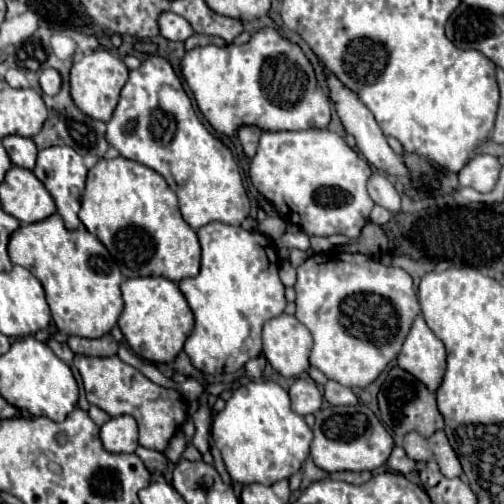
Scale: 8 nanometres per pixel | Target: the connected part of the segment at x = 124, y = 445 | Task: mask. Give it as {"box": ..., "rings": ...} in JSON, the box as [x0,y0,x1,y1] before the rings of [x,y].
{"box":[100,415,138,453],"rings":[[[132,415],[112,417],[100,427],[100,439],[110,453],[134,453],[138,447],[138,427]]]}

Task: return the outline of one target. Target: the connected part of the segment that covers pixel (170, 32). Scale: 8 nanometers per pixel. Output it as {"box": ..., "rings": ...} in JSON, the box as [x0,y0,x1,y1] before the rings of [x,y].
{"box":[158,13,194,41],"rings":[[[162,13],[158,23],[162,27],[162,37],[166,37],[170,41],[186,41],[188,37],[194,35],[192,25],[176,13]]]}

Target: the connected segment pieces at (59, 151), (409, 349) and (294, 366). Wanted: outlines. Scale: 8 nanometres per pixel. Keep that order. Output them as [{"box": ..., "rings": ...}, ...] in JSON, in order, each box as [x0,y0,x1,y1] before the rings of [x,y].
[{"box":[34,145,88,231],"rings":[[[66,145],[64,147],[48,147],[38,153],[34,175],[44,183],[44,187],[48,187],[48,193],[52,195],[52,199],[58,207],[58,215],[64,219],[68,231],[74,231],[82,225],[78,219],[78,211],[80,211],[80,197],[84,193],[86,173],[88,173],[88,169],[84,167],[82,155],[78,155],[72,147],[66,147]]]},{"box":[398,317,446,391],"rings":[[[422,317],[414,319],[414,325],[398,355],[398,365],[410,375],[416,375],[428,391],[438,391],[446,371],[446,349]]]},{"box":[264,315,312,377],"rings":[[[278,315],[270,319],[264,325],[264,355],[268,363],[284,377],[300,377],[304,371],[308,371],[308,355],[312,351],[312,335],[310,331],[294,317],[294,315]]]}]

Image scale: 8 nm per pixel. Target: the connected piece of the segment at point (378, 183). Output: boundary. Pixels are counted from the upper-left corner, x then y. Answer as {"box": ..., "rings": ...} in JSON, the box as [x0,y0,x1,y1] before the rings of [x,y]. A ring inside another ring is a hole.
{"box":[368,173,400,213],"rings":[[[374,173],[368,181],[368,193],[372,201],[390,213],[400,212],[400,195],[382,173]]]}

